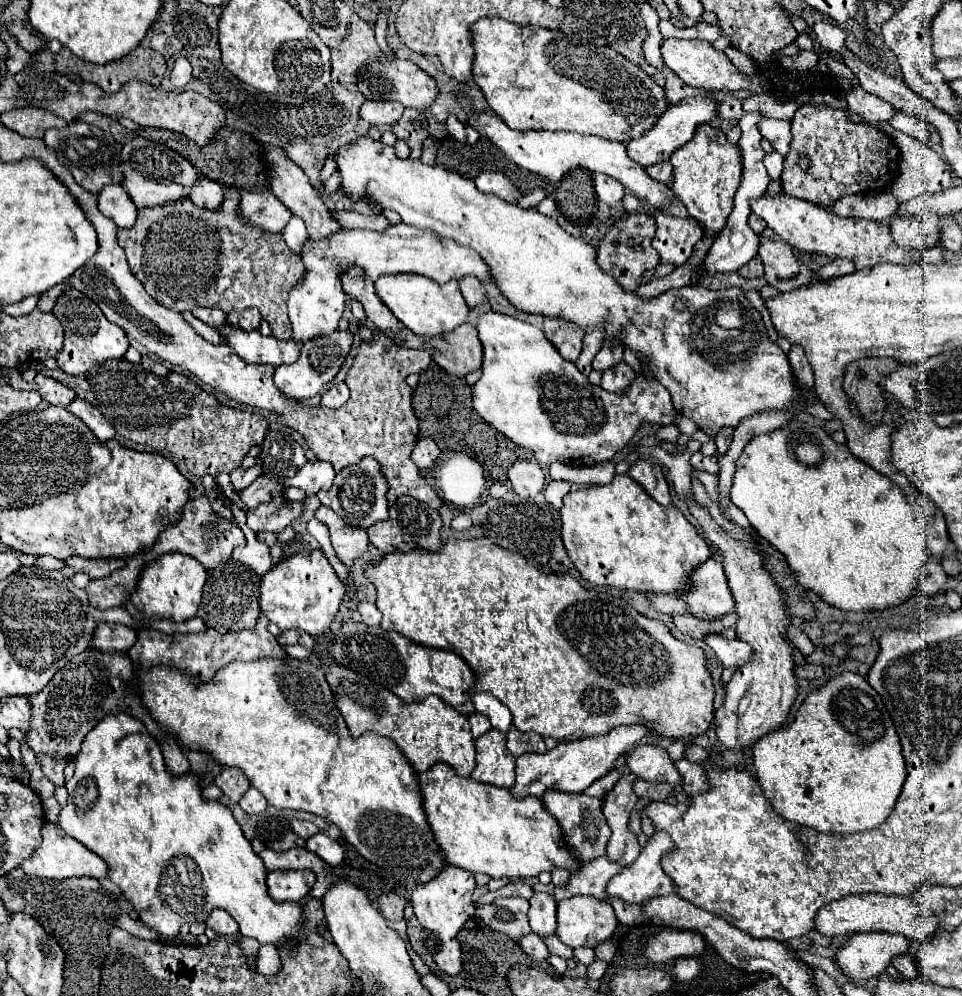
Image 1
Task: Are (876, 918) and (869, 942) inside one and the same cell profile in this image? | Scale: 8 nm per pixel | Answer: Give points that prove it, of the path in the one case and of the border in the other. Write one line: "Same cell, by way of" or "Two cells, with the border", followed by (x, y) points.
Two cells, with the border (848, 936), (860, 932), (887, 932), (905, 935), (905, 937), (907, 937), (907, 939), (910, 940)

